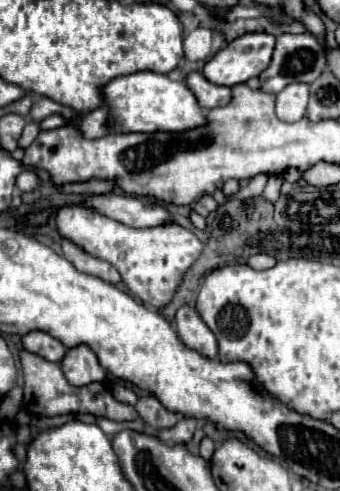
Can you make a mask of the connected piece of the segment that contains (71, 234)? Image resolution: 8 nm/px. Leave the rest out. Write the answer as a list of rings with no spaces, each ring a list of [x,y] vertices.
[[[65,205],[57,211],[55,219],[61,237],[83,247],[89,255],[115,265],[127,289],[145,305],[157,309],[173,299],[183,273],[195,263],[195,259],[203,251],[203,245],[195,237],[195,233],[179,225],[133,229],[101,215],[87,205]]]

